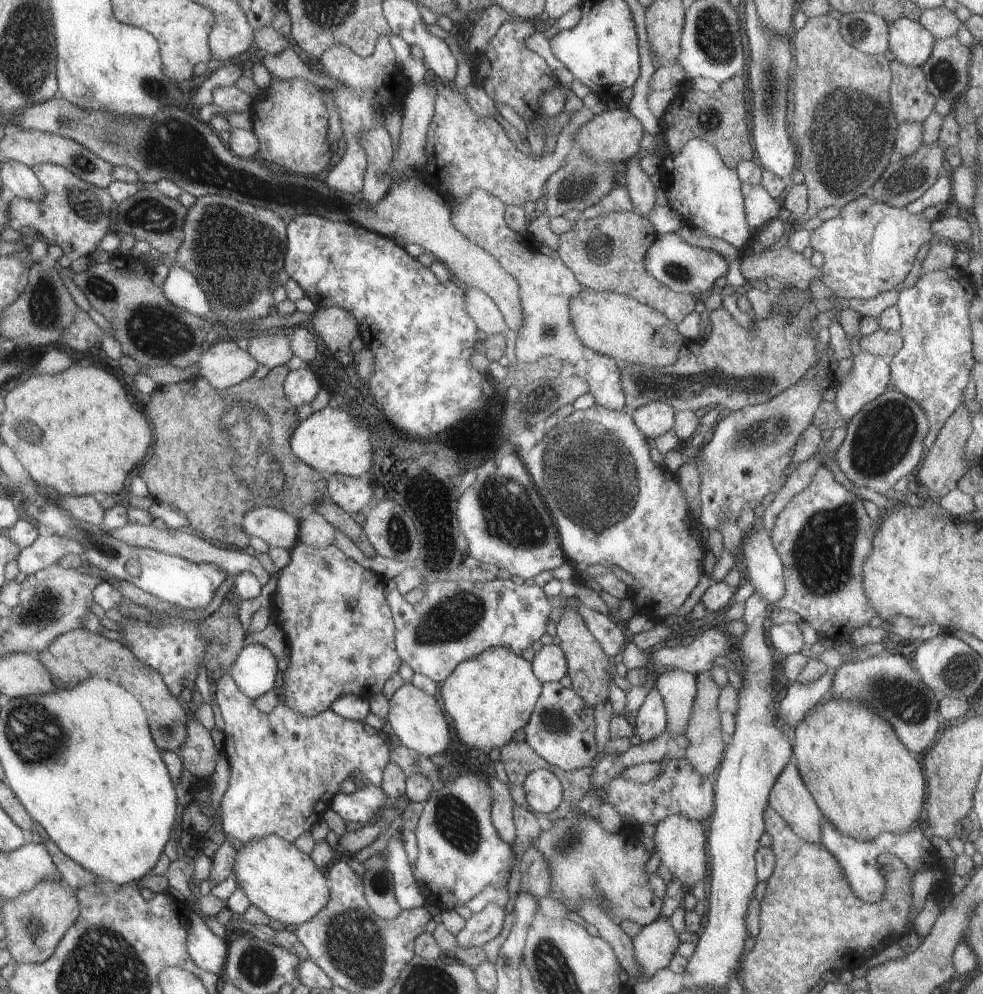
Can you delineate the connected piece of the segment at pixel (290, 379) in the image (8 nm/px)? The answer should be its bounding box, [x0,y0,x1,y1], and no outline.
[284,364,321,408]

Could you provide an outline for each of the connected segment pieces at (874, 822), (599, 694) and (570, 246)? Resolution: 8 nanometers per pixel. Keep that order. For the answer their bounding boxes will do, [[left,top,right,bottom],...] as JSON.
[[793,692,926,841],[556,606,615,709],[557,212,697,325]]

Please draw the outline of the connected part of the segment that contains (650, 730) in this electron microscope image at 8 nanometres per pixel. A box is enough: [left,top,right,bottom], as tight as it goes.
[635,686,666,742]

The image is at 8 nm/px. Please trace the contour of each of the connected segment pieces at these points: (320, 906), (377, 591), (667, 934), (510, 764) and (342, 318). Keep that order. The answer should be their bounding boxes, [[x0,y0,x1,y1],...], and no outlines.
[[236,836,331,927],[271,544,402,717],[632,918,681,978],[500,740,546,811],[308,306,359,368]]

